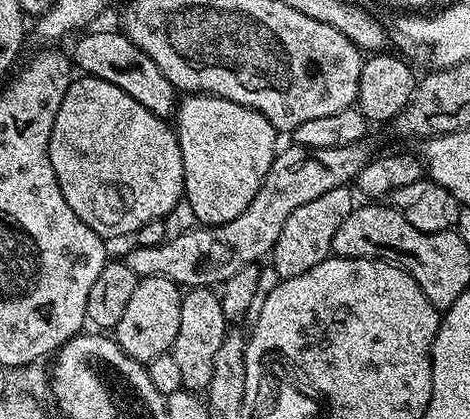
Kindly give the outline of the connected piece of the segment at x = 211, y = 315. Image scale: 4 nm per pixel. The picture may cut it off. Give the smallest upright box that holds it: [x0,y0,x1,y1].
[173,287,229,391]

